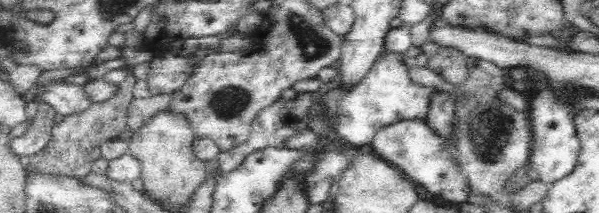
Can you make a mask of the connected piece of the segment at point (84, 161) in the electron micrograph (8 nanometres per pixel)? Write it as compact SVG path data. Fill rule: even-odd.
M120 46L120 57L123 61L122 69L126 72L126 79L117 83L115 94L103 102L92 102L88 109L80 114L73 114L64 117L58 124L52 127L50 141L45 149L42 149L37 155L25 159L28 169L39 169L43 173L62 174L76 176L79 178L86 177L91 173L91 164L101 158L100 145L112 139L118 139L119 136L127 130L127 107L133 100L132 89L137 80L134 76L134 65L142 62L150 62L153 52L146 51L137 47Z

